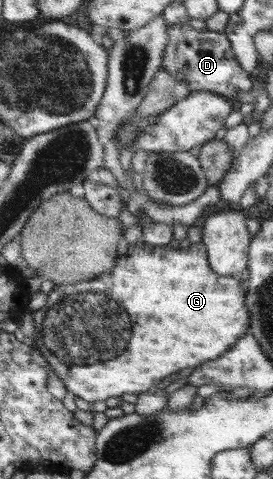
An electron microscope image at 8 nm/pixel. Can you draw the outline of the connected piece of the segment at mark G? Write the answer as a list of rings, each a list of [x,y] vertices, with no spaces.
[[[141,242],[130,245],[129,252],[118,257],[117,266],[113,268],[113,272],[105,272],[105,276],[99,276],[97,280],[89,280],[89,282],[79,282],[79,284],[61,284],[56,286],[55,290],[48,294],[49,300],[45,307],[39,311],[39,315],[35,314],[35,328],[32,332],[33,341],[36,345],[35,352],[44,362],[49,372],[54,371],[60,376],[65,386],[78,398],[87,401],[89,404],[97,402],[97,400],[109,400],[115,396],[123,396],[123,394],[135,394],[151,390],[153,386],[157,386],[163,378],[183,370],[183,368],[197,368],[207,360],[215,360],[223,356],[228,350],[236,346],[239,339],[248,333],[250,324],[250,312],[246,307],[246,284],[241,282],[236,276],[226,276],[217,274],[212,269],[212,265],[208,259],[208,249],[204,243],[193,243],[189,249],[173,249],[169,245],[153,247],[149,244]]]

